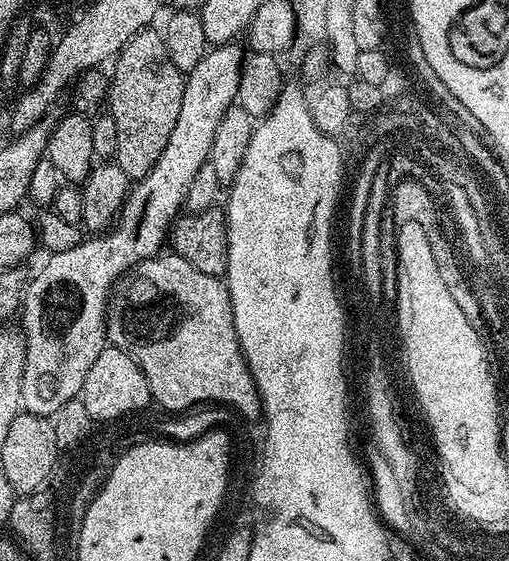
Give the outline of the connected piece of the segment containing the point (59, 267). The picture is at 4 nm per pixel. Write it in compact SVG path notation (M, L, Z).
M236 42L222 43L213 45L208 48L203 57L203 61L199 61L199 65L195 65L195 69L187 72L185 88L183 89L183 105L179 105L179 121L175 121L175 129L171 129L171 137L167 137L167 149L163 149L163 153L159 153L159 161L155 161L155 165L151 169L151 173L147 173L142 179L136 180L130 186L129 194L125 196L125 203L121 207L120 213L112 227L104 233L94 234L92 237L85 237L81 243L75 245L71 249L62 252L55 252L48 256L46 263L38 269L25 285L25 296L21 298L21 309L19 312L19 326L25 333L25 364L23 365L23 389L21 390L21 406L30 415L43 415L53 417L57 414L57 410L61 406L66 405L67 401L71 401L77 397L83 389L83 380L87 377L87 372L91 370L91 364L95 362L95 357L99 357L99 353L107 345L105 337L105 307L109 304L109 297L113 293L114 286L118 279L122 278L136 263L141 263L145 259L152 259L162 250L161 247L166 246L167 240L171 235L171 228L177 222L182 214L181 206L185 203L185 198L189 195L189 190L193 187L193 182L197 179L197 174L201 170L206 170L209 154L211 153L211 145L215 141L215 129L219 129L219 121L223 121L223 113L227 113L229 107L234 106L238 102L237 91L240 83L240 71L243 60L243 52L237 48Z

